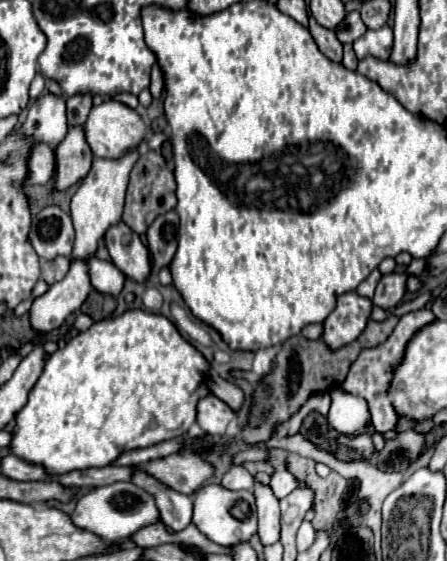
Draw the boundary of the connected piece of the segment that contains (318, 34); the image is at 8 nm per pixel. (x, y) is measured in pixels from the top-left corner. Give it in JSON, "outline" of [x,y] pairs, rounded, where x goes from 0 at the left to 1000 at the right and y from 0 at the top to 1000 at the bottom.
{"outline":[[[691,32],[691,57],[696,57],[696,64],[705,68],[714,89],[718,89],[740,111],[758,111],[758,114],[763,114],[767,82],[763,82],[763,75],[754,71],[754,64],[749,64],[740,53],[718,50],[700,32]]]}

